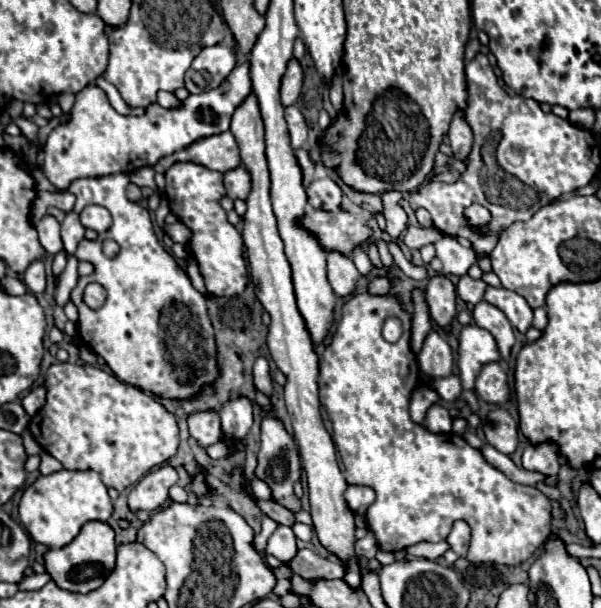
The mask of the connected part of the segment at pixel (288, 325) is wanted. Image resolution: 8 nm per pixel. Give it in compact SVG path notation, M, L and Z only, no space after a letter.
M250 94L250 100L242 104L242 108L236 108L230 124L230 132L234 134L242 166L248 170L252 178L252 190L246 198L248 210L244 214L244 228L242 238L248 254L250 264L250 276L254 282L254 290L258 300L262 302L264 310L270 314L270 332L268 332L268 350L280 372L286 376L284 386L284 398L286 408L294 424L294 436L300 446L302 466L308 476L308 488L310 488L310 514L314 522L314 530L320 538L320 544L340 556L348 562L348 572L344 580L350 586L360 586L360 570L354 556L354 514L344 502L344 490L346 480L338 468L336 460L336 448L332 444L330 434L326 432L320 416L320 402L318 402L318 354L314 352L312 336L306 328L306 322L296 306L294 296L294 282L292 282L292 268L284 254L282 238L278 236L278 224L274 220L274 212L270 208L270 172L266 168L266 152L264 152L264 126L258 110L256 96Z

